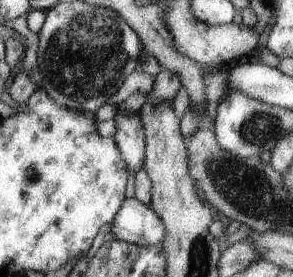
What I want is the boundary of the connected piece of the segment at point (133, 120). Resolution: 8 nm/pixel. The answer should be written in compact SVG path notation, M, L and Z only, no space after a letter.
M118 111L114 117L116 145L127 162L129 172L143 168L145 159L145 129L139 114L126 115Z

